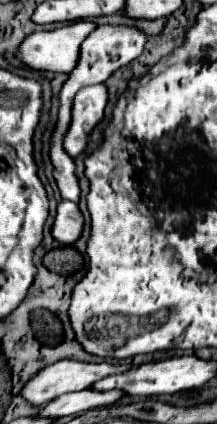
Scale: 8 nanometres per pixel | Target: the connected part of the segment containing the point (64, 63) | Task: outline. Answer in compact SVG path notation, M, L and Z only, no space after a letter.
M82 19L54 31L32 33L20 45L18 57L32 69L70 73L80 59L80 45L92 29L96 29L96 25Z

